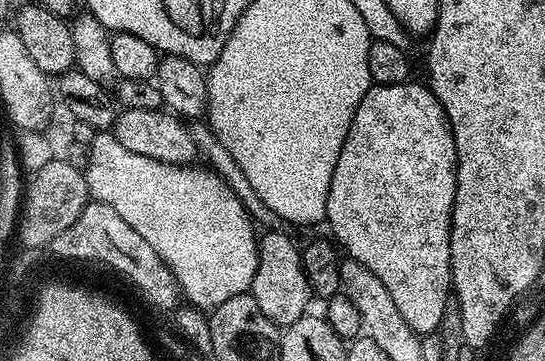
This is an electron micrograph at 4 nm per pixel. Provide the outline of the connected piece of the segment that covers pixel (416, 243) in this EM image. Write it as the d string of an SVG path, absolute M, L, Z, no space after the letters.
M409 81L398 85L373 85L366 93L366 97L362 97L362 105L358 105L358 113L354 113L350 133L346 133L342 153L338 153L338 165L334 165L334 177L330 177L326 223L327 226L332 226L331 234L342 248L343 254L358 261L358 265L366 265L366 269L370 269L370 273L374 273L374 277L378 277L378 281L386 285L394 305L398 305L398 313L402 313L402 318L406 320L406 325L410 325L410 329L414 329L417 335L423 337L433 334L439 328L442 313L446 313L446 301L453 294L450 241L452 240L452 206L456 196L456 146L452 127L448 124L448 118L442 105L437 101L436 94L423 82L421 83Z

